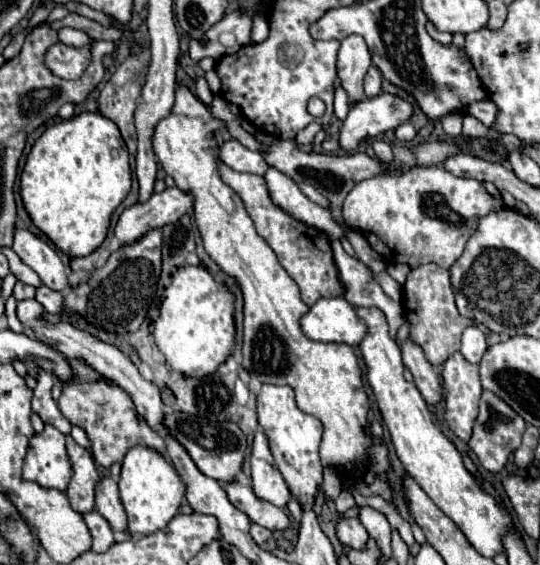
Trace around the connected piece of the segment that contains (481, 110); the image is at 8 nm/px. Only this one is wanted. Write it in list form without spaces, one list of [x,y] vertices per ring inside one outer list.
[[[487,99],[487,101],[481,101],[481,103],[473,103],[473,105],[467,109],[467,113],[473,115],[473,117],[477,117],[483,125],[493,127],[495,121],[497,121],[499,109],[497,109],[497,105],[495,105],[493,101]]]

